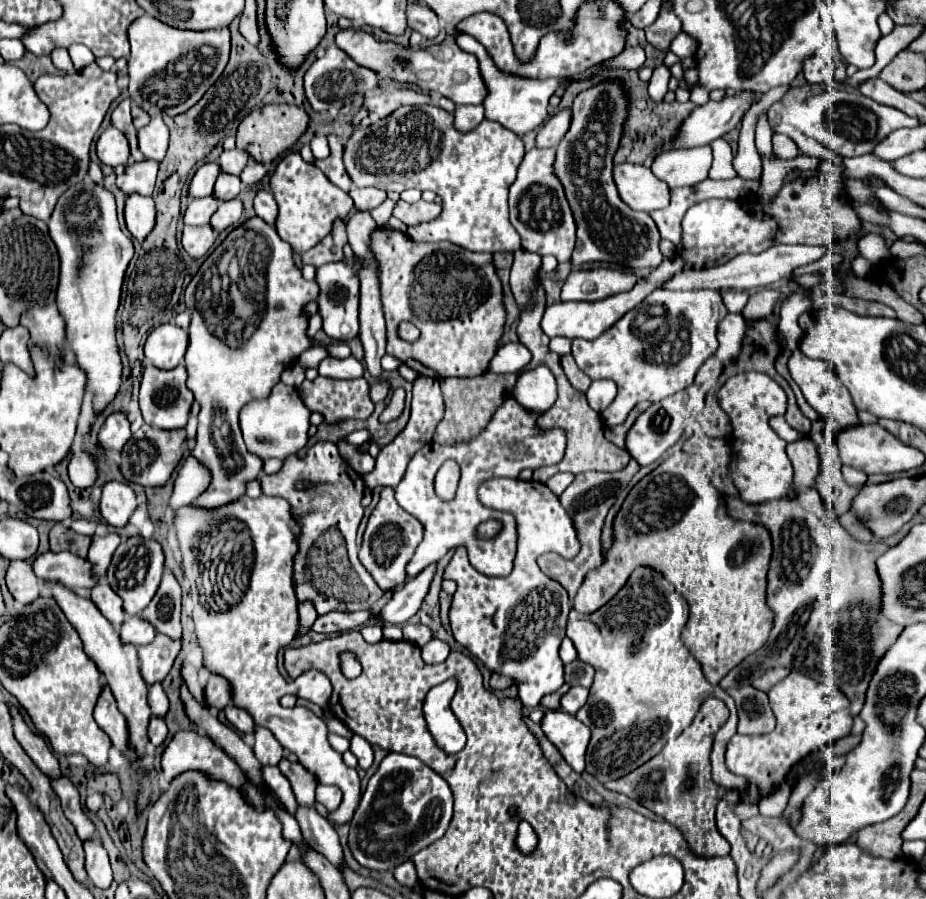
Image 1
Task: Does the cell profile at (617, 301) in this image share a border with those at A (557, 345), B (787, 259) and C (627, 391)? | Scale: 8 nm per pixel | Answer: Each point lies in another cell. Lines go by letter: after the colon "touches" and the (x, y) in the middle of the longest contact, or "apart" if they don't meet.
A: touches (561, 336)
B: touches (674, 275)
C: touches (618, 319)

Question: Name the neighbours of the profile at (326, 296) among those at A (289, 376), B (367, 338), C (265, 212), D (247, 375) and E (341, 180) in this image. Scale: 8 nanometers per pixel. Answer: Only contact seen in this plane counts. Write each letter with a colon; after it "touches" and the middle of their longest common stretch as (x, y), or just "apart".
A: apart
B: touches (358, 304)
C: apart
D: touches (318, 289)
E: apart

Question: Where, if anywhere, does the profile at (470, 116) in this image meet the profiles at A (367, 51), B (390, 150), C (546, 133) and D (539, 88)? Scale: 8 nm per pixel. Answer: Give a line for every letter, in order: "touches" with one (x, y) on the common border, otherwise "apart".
A: touches (469, 104)
B: touches (461, 130)
C: apart
D: touches (483, 111)

